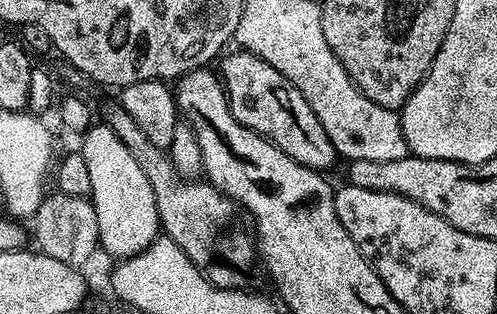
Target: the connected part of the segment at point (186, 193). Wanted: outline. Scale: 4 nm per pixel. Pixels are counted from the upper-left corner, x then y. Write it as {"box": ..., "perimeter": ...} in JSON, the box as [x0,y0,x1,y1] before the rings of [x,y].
{"box":[103,102,258,290],"perimeter":[[[112,102],[104,108],[103,123],[108,125],[122,142],[134,154],[138,166],[142,166],[142,174],[150,178],[150,190],[154,190],[154,198],[158,206],[158,218],[163,235],[176,243],[199,268],[215,288],[242,288],[252,290],[256,285],[256,268],[258,272],[258,253],[255,239],[244,229],[242,221],[236,217],[237,205],[213,184],[203,179],[184,179],[175,172],[171,158],[163,148],[154,146],[142,130],[138,130],[138,122],[126,114],[124,107]]]}

